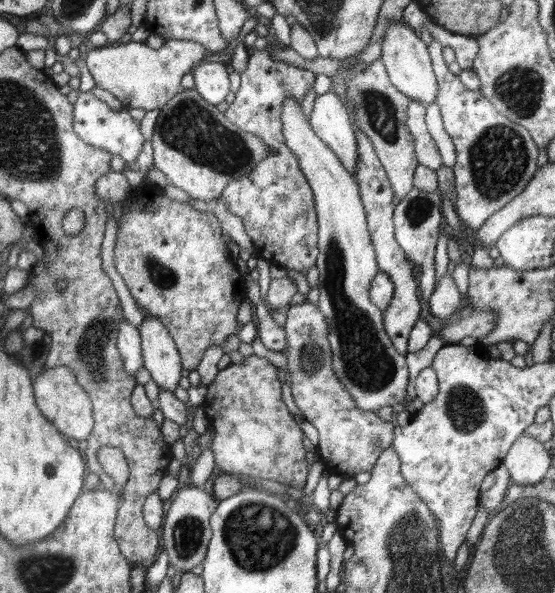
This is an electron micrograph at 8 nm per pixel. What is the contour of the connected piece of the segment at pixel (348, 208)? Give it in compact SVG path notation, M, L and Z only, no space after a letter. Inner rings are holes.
M285 99L281 108L283 137L286 146L298 159L302 174L307 178L313 192L318 224L318 251L316 266L319 270L317 306L328 323L328 340L332 350L332 368L340 384L350 393L356 406L366 412L377 413L384 406L394 406L405 402L406 388L410 377L406 358L393 348L383 323L383 311L370 298L370 286L378 274L376 252L368 233L365 208L355 177L348 172L338 156L312 130L309 120L304 117L300 103L296 99Z

